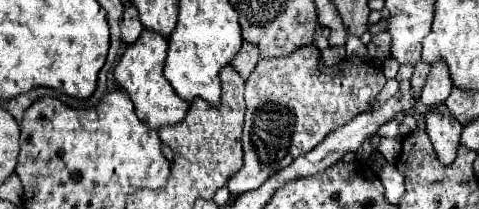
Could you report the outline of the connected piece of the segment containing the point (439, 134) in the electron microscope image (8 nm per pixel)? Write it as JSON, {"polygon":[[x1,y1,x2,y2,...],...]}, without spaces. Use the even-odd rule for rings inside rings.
{"polygon":[[446,105,438,107,436,111,428,111,428,115,424,115,424,123,426,133,440,161,446,165,452,163,456,157,456,147,460,145,462,125,456,123,456,119,452,119,452,113,448,111]]}

